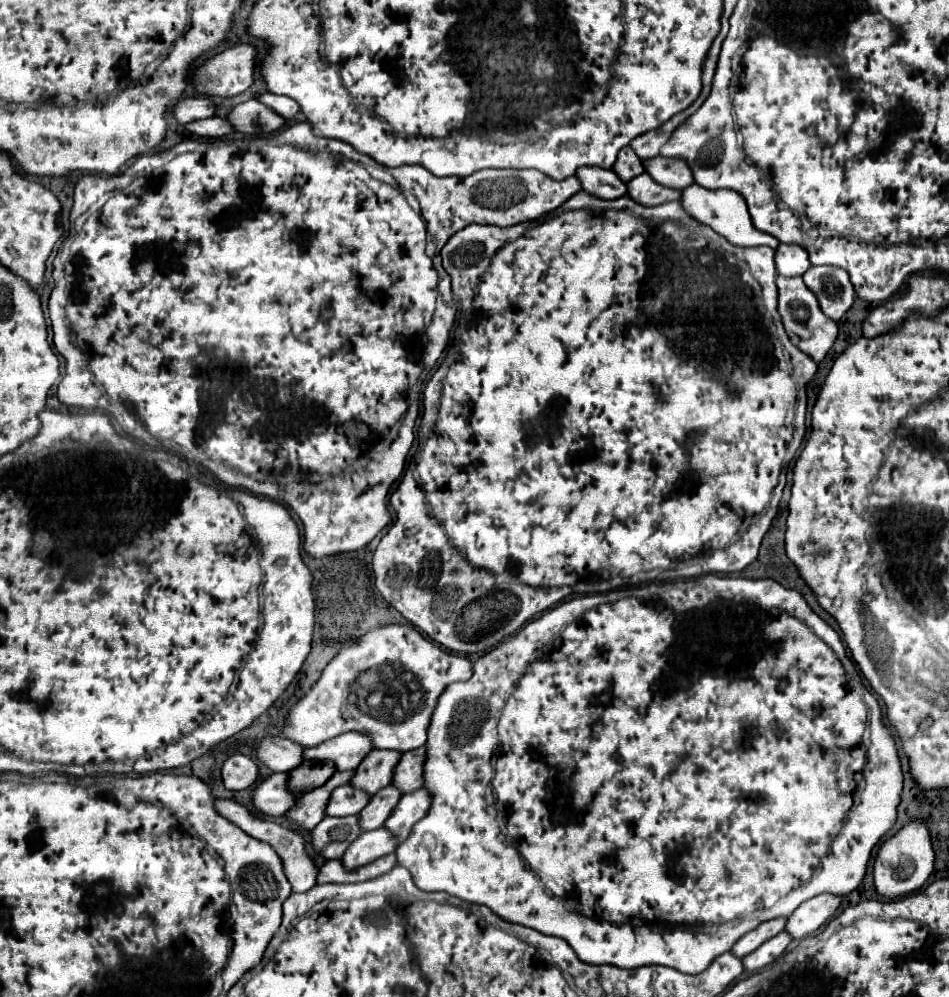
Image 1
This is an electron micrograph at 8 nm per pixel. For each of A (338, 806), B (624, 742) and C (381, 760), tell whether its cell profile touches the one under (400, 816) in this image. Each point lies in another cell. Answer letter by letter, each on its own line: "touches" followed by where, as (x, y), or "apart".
A: apart
B: touches (420, 818)
C: apart

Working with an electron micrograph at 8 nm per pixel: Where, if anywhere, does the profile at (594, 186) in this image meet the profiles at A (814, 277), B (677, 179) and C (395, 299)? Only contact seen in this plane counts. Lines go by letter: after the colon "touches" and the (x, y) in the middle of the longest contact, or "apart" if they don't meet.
A: apart
B: apart
C: touches (579, 182)

